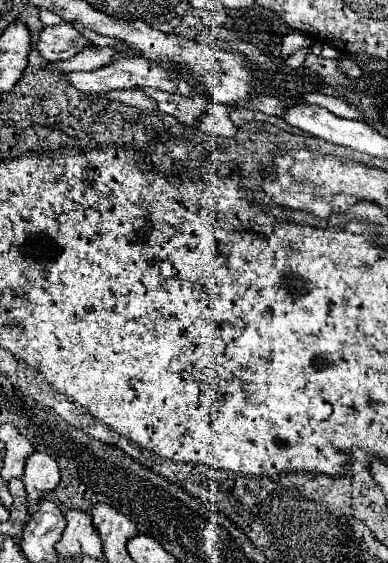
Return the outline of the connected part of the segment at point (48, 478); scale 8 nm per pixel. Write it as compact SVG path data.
M33 451L25 461L23 483L27 491L27 503L35 505L47 491L53 491L61 479L59 465L47 453Z

